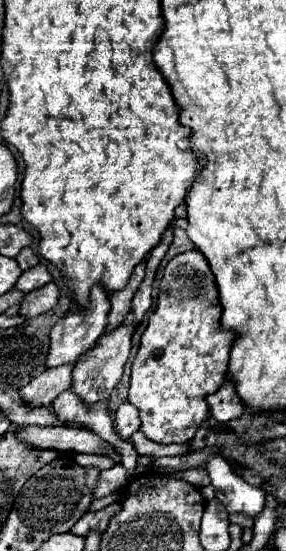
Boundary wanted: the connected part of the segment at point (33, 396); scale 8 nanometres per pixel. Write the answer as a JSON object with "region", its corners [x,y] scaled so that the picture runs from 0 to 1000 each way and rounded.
{"region":[[[248,661],[178,668],[178,675],[157,672],[129,686],[115,686],[94,701],[66,704],[73,726],[108,740],[171,737],[178,726],[192,726],[213,711],[241,708],[241,701],[248,701],[248,672],[255,672]]]}

